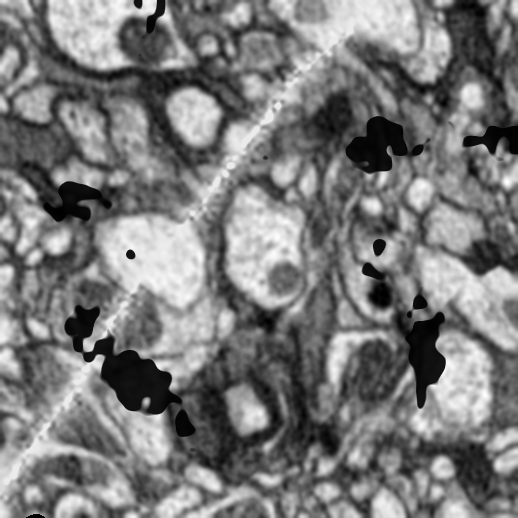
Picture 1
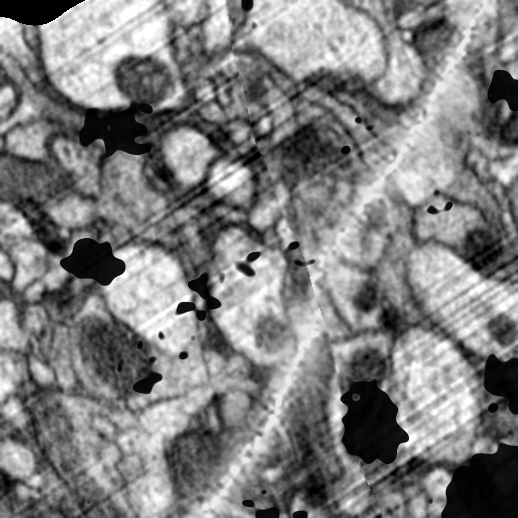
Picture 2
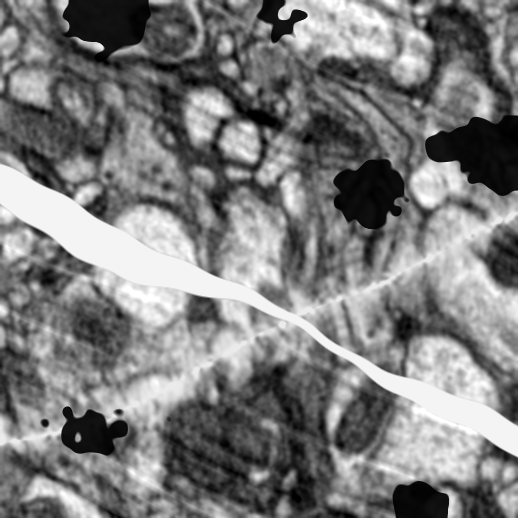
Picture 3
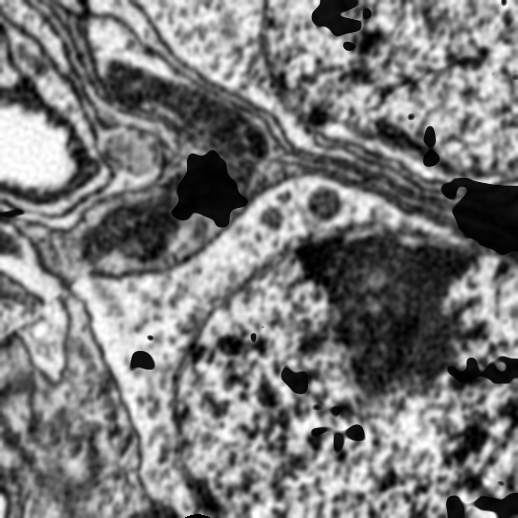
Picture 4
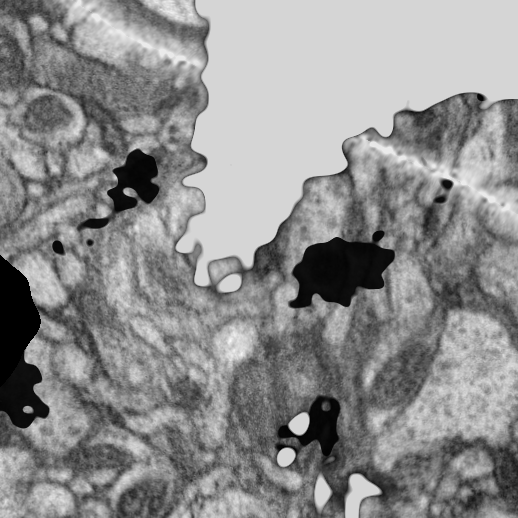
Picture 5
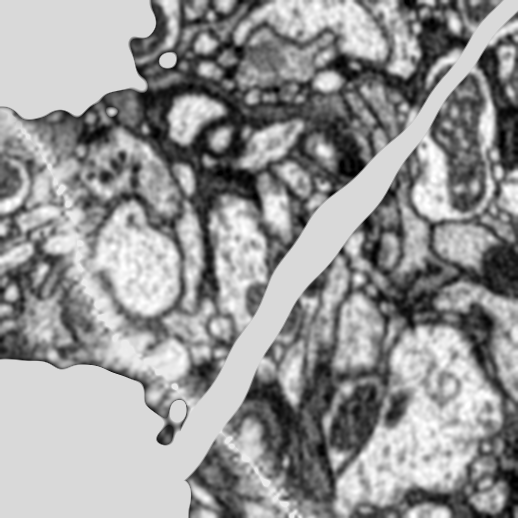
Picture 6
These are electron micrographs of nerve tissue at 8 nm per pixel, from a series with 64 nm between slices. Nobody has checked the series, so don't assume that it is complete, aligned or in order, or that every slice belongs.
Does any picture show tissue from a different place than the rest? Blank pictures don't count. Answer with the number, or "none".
4

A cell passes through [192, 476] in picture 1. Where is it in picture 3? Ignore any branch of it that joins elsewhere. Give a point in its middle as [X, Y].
[218, 514]

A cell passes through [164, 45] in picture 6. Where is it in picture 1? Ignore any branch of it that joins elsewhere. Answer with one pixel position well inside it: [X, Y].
[110, 14]

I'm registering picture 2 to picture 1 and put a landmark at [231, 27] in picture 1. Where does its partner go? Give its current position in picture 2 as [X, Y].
[223, 75]

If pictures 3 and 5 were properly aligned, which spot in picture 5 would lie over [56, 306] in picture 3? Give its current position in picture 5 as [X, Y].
[125, 237]

